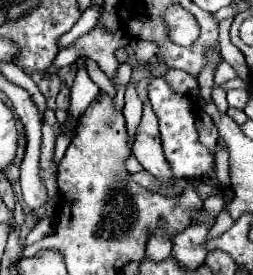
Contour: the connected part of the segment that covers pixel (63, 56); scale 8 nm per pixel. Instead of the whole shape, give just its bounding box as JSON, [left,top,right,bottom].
[52,28,130,78]

